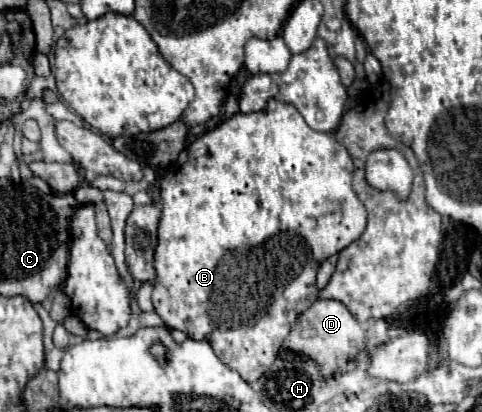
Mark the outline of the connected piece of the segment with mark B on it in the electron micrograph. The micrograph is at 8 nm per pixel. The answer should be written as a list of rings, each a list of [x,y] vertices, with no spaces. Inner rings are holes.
[[[270,99],[268,103],[272,103],[272,105],[268,105],[266,111],[262,111],[262,113],[250,113],[250,115],[236,113],[228,121],[224,121],[216,128],[206,131],[197,137],[192,145],[180,153],[176,162],[177,167],[167,169],[166,174],[160,181],[162,217],[160,217],[160,227],[158,227],[158,245],[156,245],[156,253],[154,253],[156,313],[162,317],[166,327],[184,331],[190,339],[208,341],[212,345],[216,357],[226,367],[238,371],[240,377],[248,383],[260,379],[262,373],[266,373],[266,369],[270,369],[270,365],[278,357],[282,341],[284,341],[286,333],[290,333],[290,327],[294,325],[296,317],[316,301],[316,297],[318,297],[316,271],[320,267],[318,261],[324,261],[330,255],[342,251],[344,247],[354,243],[366,229],[366,209],[352,191],[352,169],[354,169],[354,165],[352,165],[352,159],[350,159],[346,147],[336,141],[334,133],[322,133],[322,131],[310,129],[306,125],[306,121],[302,119],[302,115],[294,109],[294,105],[282,103],[282,101],[276,101],[276,99]],[[306,185],[328,185],[328,211],[324,215],[318,215],[318,217],[310,215],[312,213],[312,211],[308,211],[310,199],[306,199],[306,201],[302,199],[302,195],[306,193]]]

